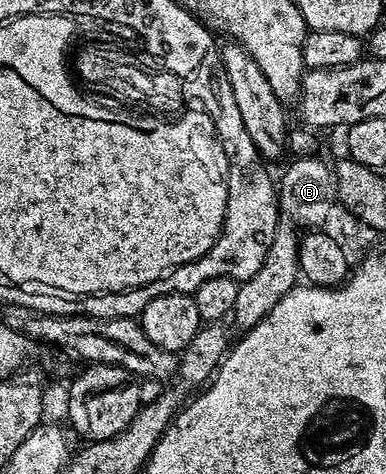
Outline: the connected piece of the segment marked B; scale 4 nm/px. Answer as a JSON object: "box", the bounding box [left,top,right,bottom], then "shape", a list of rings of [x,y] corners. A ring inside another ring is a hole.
{"box":[232,156,336,332],"shape":[[[319,156],[295,157],[294,163],[282,174],[282,182],[277,183],[278,192],[278,231],[272,240],[272,248],[268,248],[268,256],[264,256],[264,264],[260,264],[256,276],[241,283],[236,292],[236,304],[232,322],[245,332],[254,327],[289,290],[300,282],[298,269],[298,240],[301,228],[322,228],[327,224],[326,217],[330,209],[336,206],[335,171],[331,163],[326,163]]]}

